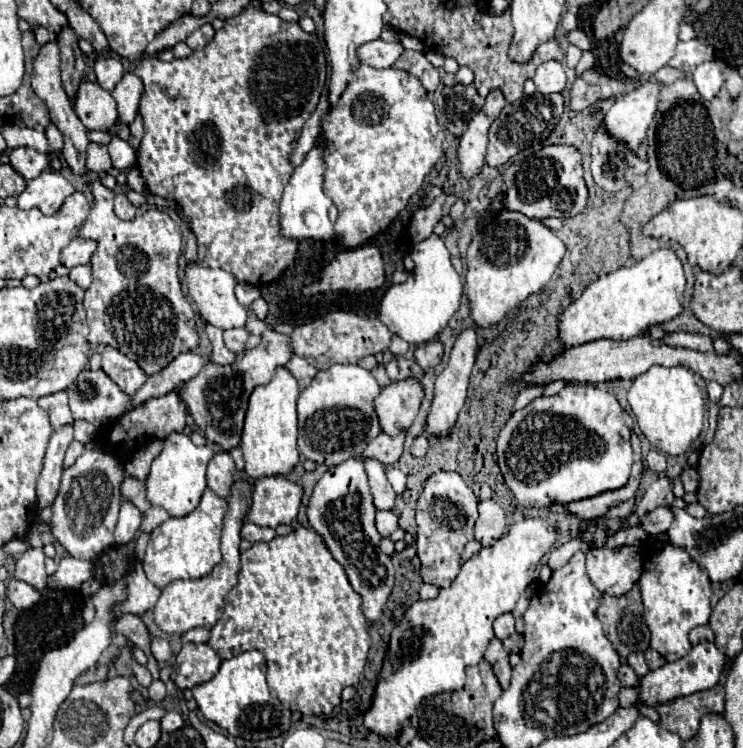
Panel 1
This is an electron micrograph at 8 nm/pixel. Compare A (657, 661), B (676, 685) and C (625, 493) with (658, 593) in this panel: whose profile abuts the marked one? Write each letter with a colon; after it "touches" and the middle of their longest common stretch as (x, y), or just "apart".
A: touches (658, 653)
B: touches (681, 657)
C: apart

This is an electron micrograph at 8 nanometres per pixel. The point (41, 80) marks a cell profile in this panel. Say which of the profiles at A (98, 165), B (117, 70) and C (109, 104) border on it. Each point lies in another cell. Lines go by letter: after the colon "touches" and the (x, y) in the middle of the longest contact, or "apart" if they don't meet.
A: touches (85, 157)
B: apart
C: touches (78, 117)

